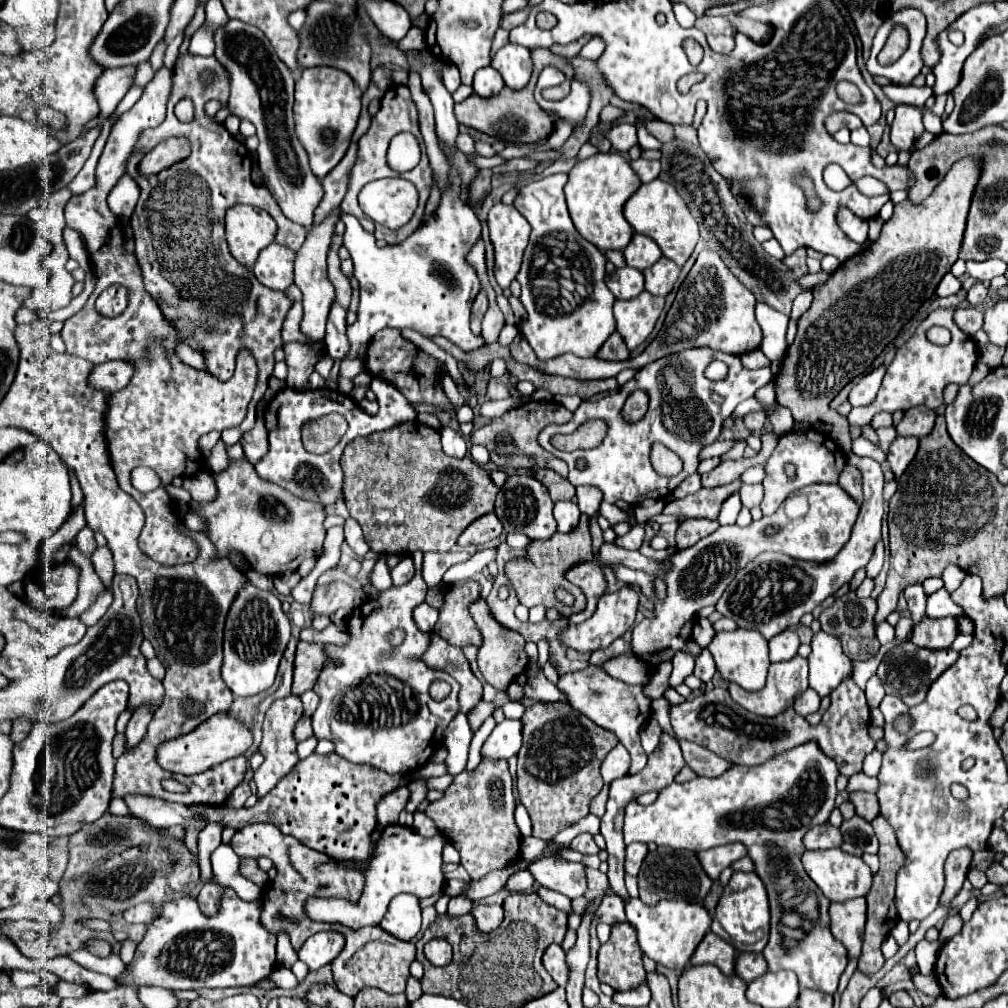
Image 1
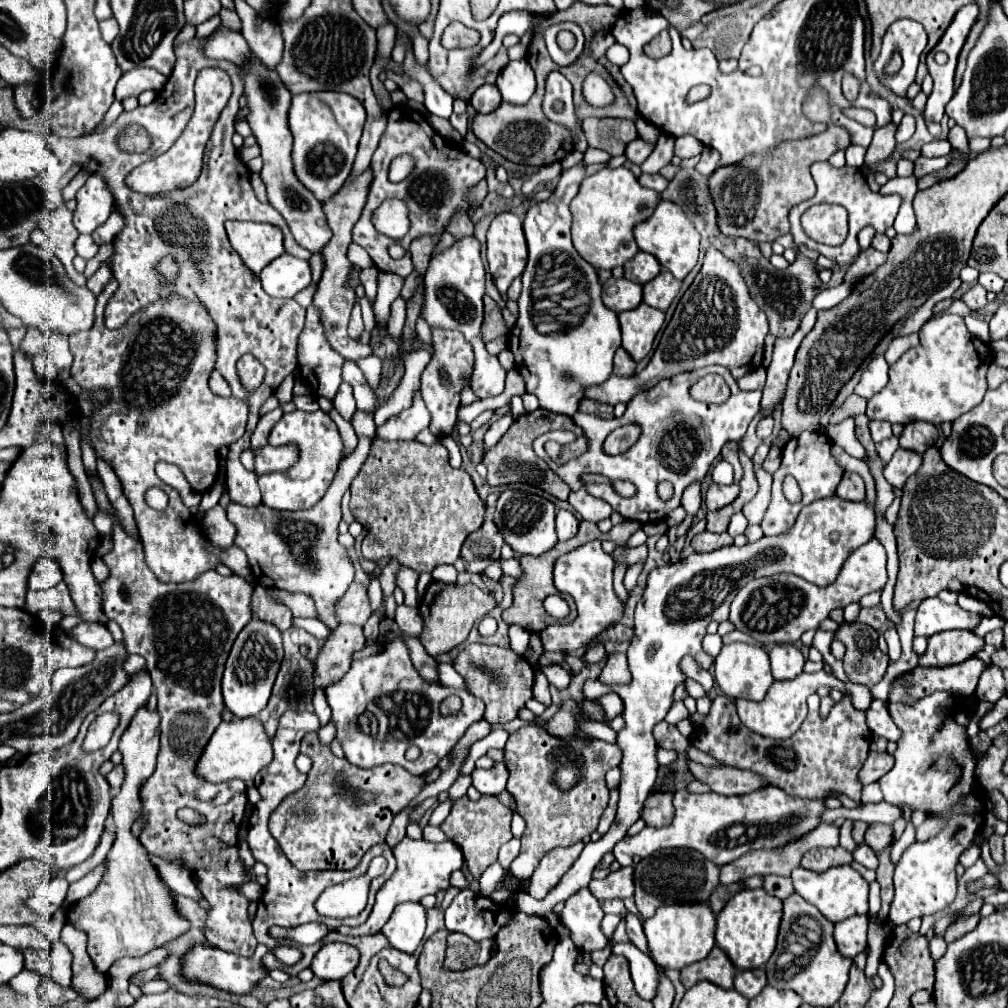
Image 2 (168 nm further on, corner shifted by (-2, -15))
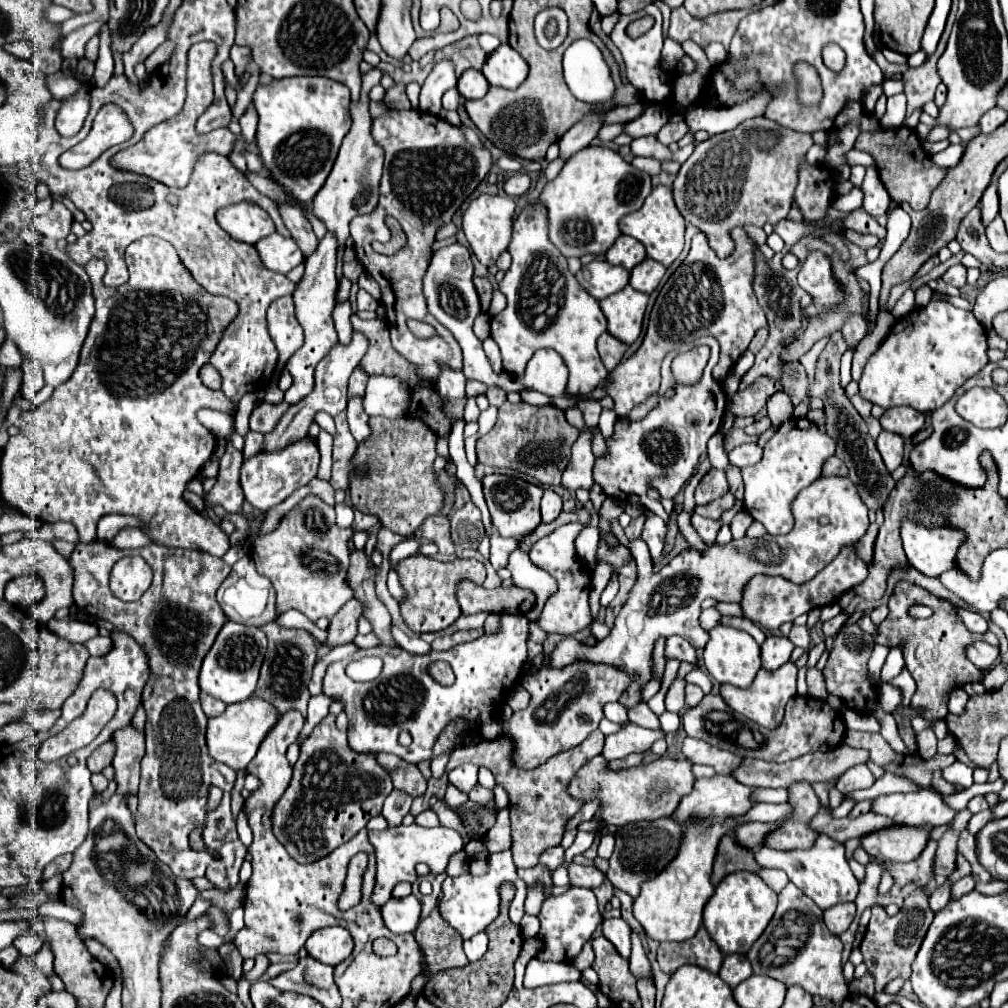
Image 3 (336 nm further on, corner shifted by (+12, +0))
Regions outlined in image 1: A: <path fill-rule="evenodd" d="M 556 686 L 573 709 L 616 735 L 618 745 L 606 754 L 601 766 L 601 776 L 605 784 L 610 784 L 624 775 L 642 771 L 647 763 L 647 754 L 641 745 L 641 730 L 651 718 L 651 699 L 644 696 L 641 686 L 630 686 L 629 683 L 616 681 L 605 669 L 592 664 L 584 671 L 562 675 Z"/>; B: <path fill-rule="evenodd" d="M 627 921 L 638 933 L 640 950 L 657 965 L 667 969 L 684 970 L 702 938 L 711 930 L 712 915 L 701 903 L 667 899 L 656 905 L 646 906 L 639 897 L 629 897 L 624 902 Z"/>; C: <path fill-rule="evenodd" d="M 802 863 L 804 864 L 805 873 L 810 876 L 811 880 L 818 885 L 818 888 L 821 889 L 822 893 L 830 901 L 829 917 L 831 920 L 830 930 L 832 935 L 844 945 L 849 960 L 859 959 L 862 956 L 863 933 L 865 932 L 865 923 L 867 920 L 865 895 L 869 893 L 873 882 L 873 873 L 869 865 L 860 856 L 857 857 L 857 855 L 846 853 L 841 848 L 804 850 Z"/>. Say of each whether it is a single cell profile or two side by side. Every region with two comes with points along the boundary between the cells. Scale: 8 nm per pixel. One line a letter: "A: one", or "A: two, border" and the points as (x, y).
A: two, border (619, 741), (630, 757), (629, 773)
B: one
C: two, border (864, 897), (856, 896), (852, 899), (830, 902)

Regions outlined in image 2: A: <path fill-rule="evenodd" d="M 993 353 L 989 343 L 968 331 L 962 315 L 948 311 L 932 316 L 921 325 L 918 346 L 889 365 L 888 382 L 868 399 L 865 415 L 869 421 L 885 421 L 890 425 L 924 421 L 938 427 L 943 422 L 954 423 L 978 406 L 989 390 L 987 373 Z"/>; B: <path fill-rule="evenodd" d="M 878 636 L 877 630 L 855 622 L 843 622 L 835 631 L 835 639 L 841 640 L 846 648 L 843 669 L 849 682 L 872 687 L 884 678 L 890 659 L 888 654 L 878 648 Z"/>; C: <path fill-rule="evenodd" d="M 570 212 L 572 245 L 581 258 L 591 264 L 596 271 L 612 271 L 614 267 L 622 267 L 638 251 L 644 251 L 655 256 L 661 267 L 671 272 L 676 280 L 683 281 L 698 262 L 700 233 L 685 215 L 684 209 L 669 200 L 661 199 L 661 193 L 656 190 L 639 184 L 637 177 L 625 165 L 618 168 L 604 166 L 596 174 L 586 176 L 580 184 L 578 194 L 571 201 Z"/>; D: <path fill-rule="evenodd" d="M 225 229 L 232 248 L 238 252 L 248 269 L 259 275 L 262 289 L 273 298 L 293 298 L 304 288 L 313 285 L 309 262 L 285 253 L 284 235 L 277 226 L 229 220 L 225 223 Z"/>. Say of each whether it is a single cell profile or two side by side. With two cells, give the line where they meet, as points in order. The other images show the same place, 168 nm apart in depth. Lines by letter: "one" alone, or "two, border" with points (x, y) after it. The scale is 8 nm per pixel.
A: one
B: one
C: two, border (661, 199), (651, 213), (651, 216), (632, 230), (639, 250)
D: two, border (284, 253), (275, 257), (259, 274)

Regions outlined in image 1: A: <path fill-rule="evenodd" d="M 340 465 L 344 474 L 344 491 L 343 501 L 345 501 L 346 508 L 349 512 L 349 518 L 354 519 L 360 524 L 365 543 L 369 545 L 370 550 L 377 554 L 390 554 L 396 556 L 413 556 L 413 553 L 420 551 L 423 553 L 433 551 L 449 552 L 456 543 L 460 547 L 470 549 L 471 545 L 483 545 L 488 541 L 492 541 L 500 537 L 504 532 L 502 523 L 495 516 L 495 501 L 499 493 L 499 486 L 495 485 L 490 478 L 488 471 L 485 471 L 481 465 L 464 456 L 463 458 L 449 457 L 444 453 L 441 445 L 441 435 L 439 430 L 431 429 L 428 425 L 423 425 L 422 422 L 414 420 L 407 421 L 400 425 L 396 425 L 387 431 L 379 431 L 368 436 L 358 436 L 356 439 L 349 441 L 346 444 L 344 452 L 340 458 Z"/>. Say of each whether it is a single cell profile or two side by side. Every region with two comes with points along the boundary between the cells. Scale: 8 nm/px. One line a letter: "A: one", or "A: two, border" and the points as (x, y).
A: two, border (494, 512), (482, 514), (474, 520), (457, 537), (457, 542)

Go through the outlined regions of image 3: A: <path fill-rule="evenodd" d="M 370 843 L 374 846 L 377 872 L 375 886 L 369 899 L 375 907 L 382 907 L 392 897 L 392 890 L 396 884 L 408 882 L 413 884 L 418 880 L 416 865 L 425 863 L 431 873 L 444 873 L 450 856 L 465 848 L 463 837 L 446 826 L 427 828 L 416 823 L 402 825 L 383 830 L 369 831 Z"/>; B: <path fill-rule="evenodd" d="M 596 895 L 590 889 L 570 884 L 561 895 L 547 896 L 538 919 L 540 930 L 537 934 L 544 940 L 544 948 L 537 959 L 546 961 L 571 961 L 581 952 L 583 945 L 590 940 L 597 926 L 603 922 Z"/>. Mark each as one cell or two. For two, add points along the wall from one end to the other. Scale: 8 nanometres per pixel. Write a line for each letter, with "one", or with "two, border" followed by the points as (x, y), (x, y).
A: one
B: one

